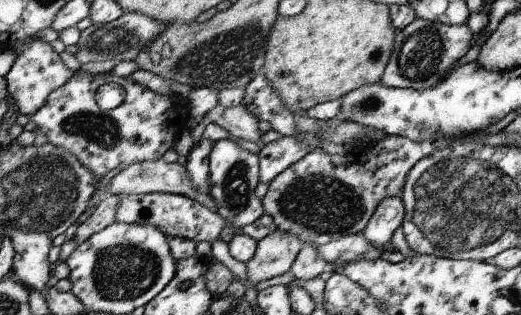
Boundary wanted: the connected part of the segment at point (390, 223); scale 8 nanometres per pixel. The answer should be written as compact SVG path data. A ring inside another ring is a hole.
M400 196L384 197L374 209L363 233L374 246L389 251L392 234L401 226L404 215L405 206Z

